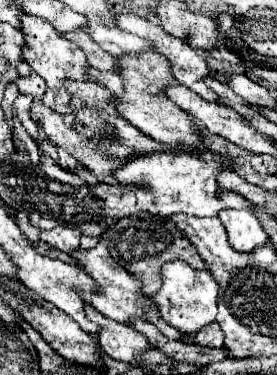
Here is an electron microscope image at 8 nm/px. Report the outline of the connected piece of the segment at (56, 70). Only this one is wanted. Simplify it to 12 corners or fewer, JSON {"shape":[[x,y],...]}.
{"shape":[[22,16],[24,60],[46,80],[44,104],[70,114],[64,78],[88,80],[84,52],[52,24]]}

